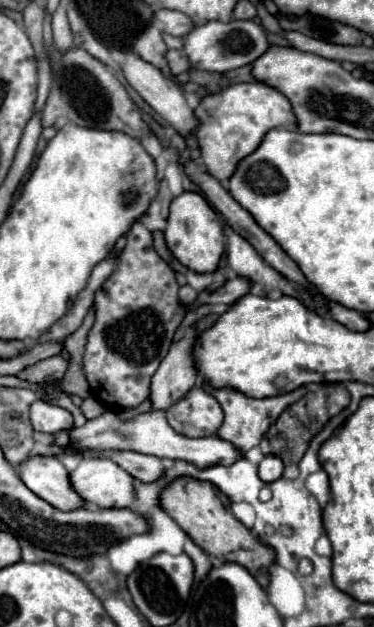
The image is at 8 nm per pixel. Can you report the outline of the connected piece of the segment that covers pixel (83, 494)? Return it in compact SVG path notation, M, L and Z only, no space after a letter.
M81 459L79 467L69 473L71 487L87 505L123 509L133 503L133 477L111 459Z

